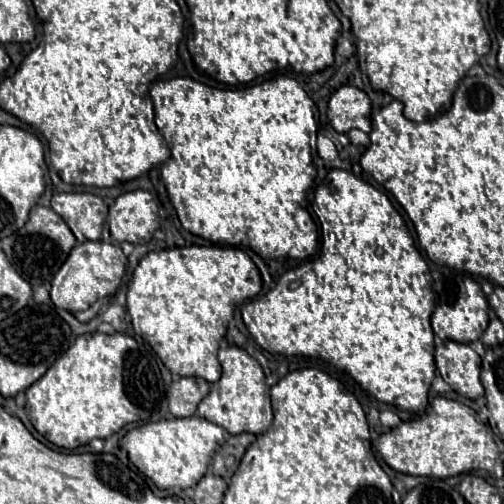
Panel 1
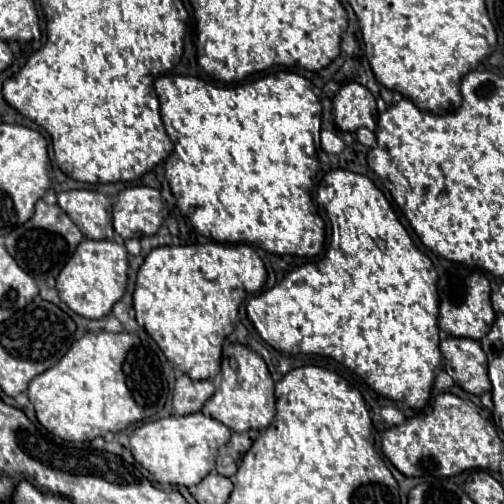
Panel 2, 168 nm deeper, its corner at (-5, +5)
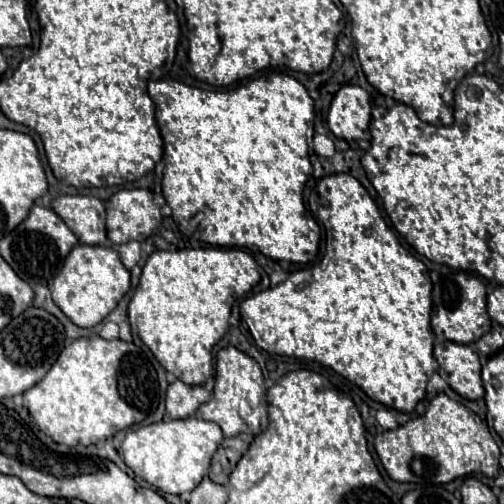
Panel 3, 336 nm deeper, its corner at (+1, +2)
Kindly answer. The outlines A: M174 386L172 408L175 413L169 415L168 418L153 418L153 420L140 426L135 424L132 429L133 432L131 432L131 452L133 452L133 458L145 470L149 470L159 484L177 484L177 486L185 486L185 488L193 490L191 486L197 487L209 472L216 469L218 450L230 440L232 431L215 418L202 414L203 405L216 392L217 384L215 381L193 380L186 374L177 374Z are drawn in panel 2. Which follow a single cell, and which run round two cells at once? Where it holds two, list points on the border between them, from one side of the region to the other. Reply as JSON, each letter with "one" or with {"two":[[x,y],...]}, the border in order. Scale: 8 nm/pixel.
{"A":{"two":[[201,411],[186,414],[174,413]]}}

